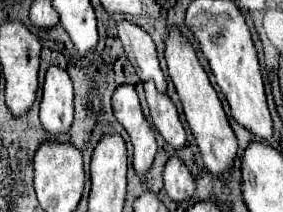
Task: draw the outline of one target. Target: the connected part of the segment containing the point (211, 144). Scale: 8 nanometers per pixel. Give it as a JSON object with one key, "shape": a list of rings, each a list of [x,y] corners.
{"shape":[[[171,30],[171,34],[165,40],[165,58],[167,58],[169,76],[179,94],[187,124],[189,124],[189,128],[197,140],[197,146],[201,150],[205,168],[209,170],[209,174],[213,178],[223,178],[223,174],[231,174],[233,160],[237,158],[237,148],[239,148],[237,136],[231,130],[231,124],[223,110],[223,104],[221,104],[215,88],[211,86],[207,72],[199,64],[193,46],[177,30]]]}

